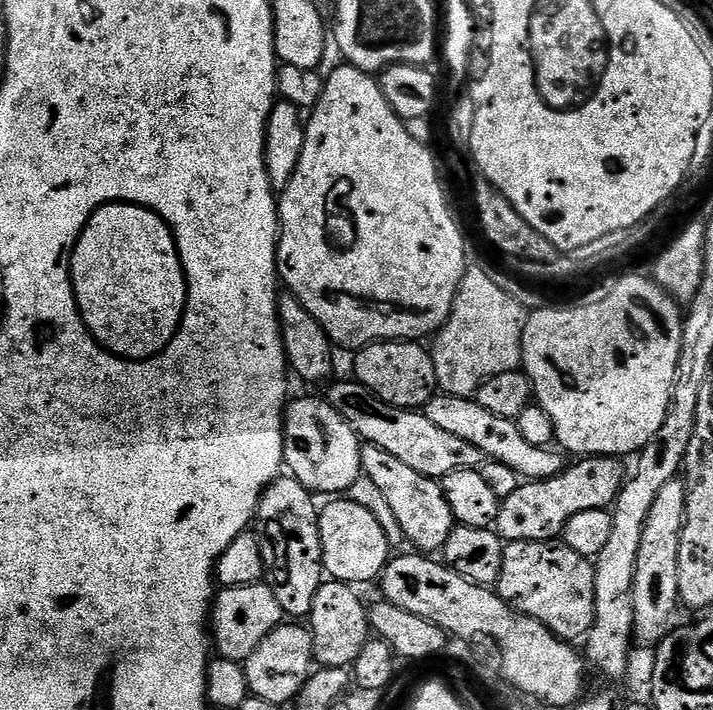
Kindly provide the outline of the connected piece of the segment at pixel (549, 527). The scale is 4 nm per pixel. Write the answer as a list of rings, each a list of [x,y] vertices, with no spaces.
[[[589,456],[569,463],[564,471],[549,480],[529,480],[521,483],[514,494],[500,502],[494,531],[505,542],[523,540],[555,541],[563,537],[566,522],[582,510],[611,509],[616,495],[624,488],[626,471],[615,456]]]

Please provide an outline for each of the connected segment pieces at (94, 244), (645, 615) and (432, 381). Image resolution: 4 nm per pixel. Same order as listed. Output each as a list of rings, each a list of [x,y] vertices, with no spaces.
[[[119,202],[97,208],[72,252],[69,272],[84,324],[111,354],[125,360],[151,359],[176,335],[188,298],[187,280],[172,229],[152,209]]]
[[[677,478],[666,482],[650,506],[646,526],[642,530],[642,546],[638,546],[638,562],[634,570],[634,636],[641,645],[656,646],[668,635],[676,608],[680,604],[678,590],[678,542],[684,525],[686,484]]]
[[[385,340],[383,342],[368,342],[364,349],[356,356],[356,376],[359,383],[364,384],[382,402],[390,406],[399,408],[410,408],[413,410],[423,409],[424,405],[437,395],[438,385],[436,383],[436,371],[432,361],[432,353],[427,347],[423,348],[423,343],[411,340]]]

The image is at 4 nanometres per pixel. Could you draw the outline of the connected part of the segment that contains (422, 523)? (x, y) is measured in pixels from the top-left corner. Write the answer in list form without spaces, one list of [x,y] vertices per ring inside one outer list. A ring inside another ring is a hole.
[[[373,444],[361,447],[360,471],[370,478],[370,482],[374,482],[374,486],[378,486],[378,490],[382,490],[386,503],[398,517],[398,526],[402,526],[405,541],[416,547],[413,549],[424,554],[436,554],[444,549],[457,522],[452,516],[450,502],[446,502],[441,481],[426,478],[426,474],[418,474],[418,470],[405,466],[399,458],[394,458],[394,454]]]

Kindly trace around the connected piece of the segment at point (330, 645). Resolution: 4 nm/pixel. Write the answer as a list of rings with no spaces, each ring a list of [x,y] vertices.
[[[325,579],[318,594],[314,594],[314,606],[310,617],[312,655],[317,665],[325,668],[345,668],[356,663],[370,639],[370,612],[360,601],[355,587],[340,580]]]

